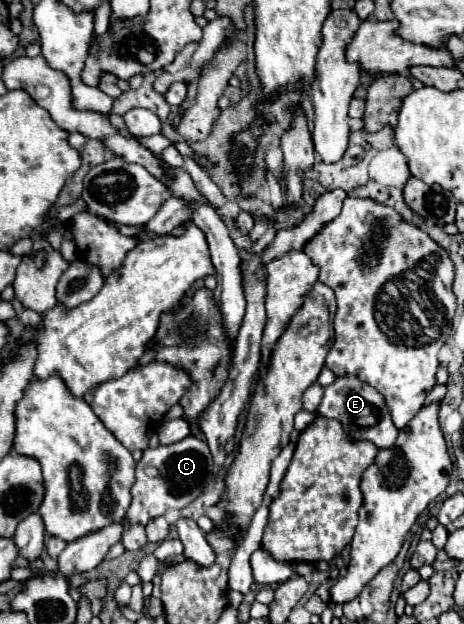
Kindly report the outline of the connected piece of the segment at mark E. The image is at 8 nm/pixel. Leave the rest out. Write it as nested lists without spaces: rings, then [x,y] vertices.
[[[338,377],[332,385],[328,385],[324,389],[324,397],[318,407],[318,413],[324,417],[342,421],[346,433],[352,439],[372,441],[378,449],[392,447],[396,441],[396,435],[398,435],[398,429],[390,417],[390,409],[386,409],[384,397],[374,387],[358,381],[356,377]]]

